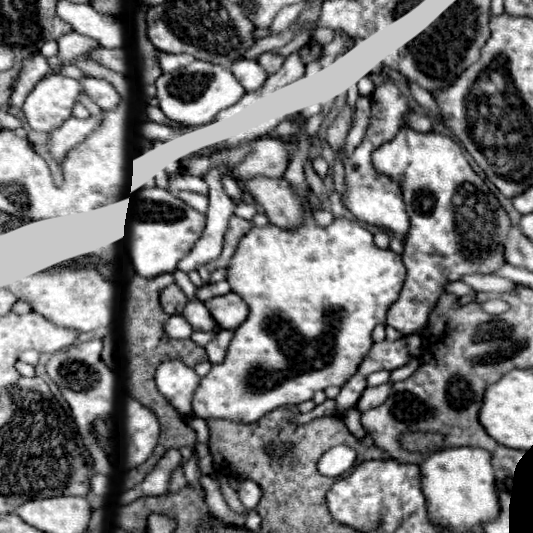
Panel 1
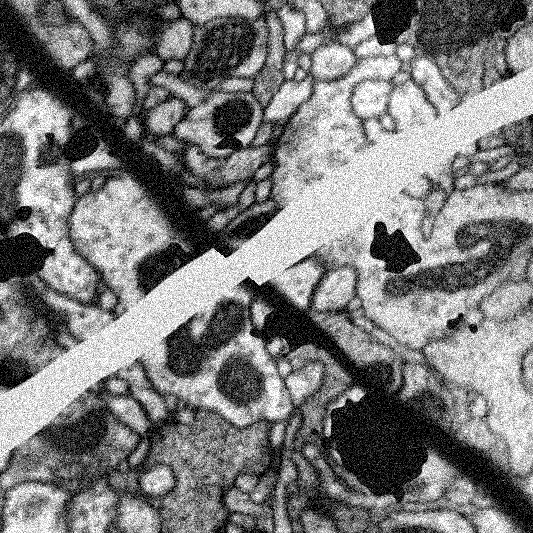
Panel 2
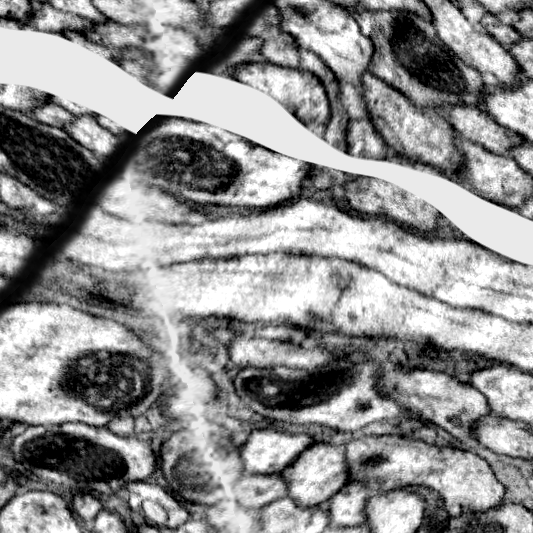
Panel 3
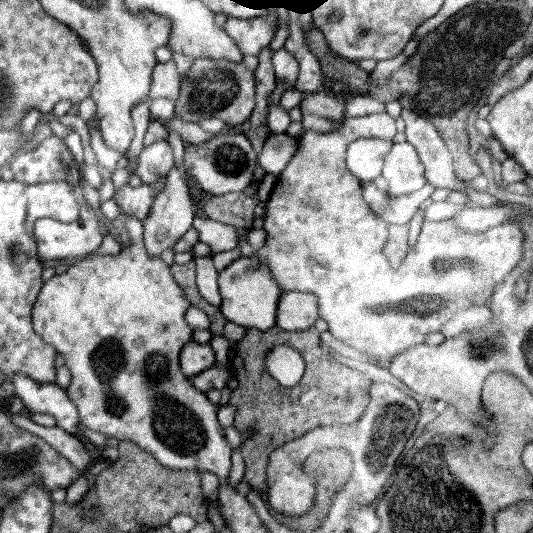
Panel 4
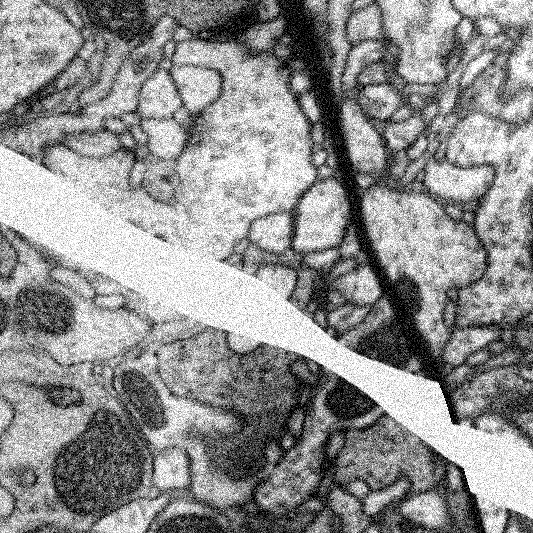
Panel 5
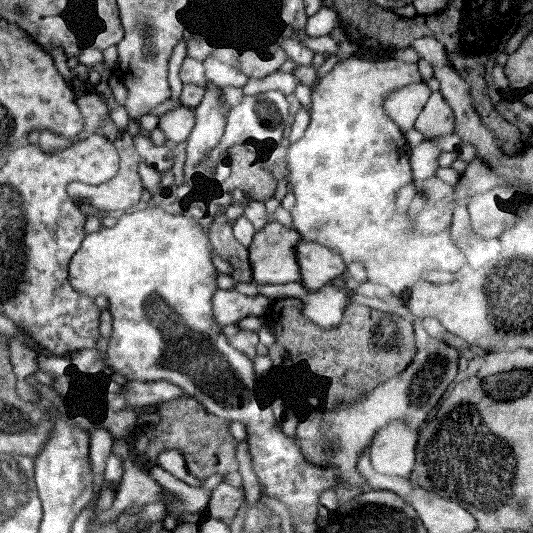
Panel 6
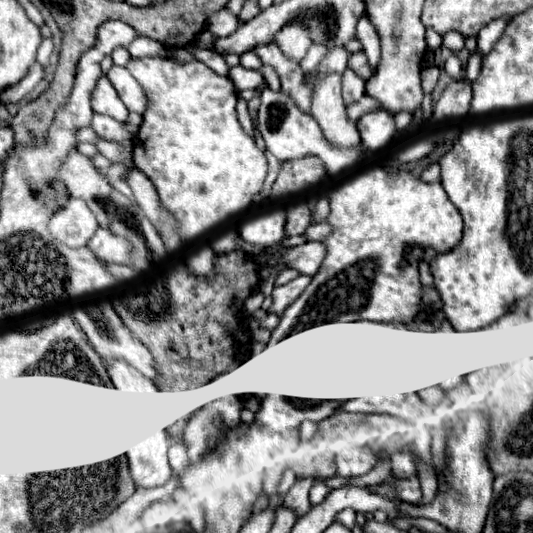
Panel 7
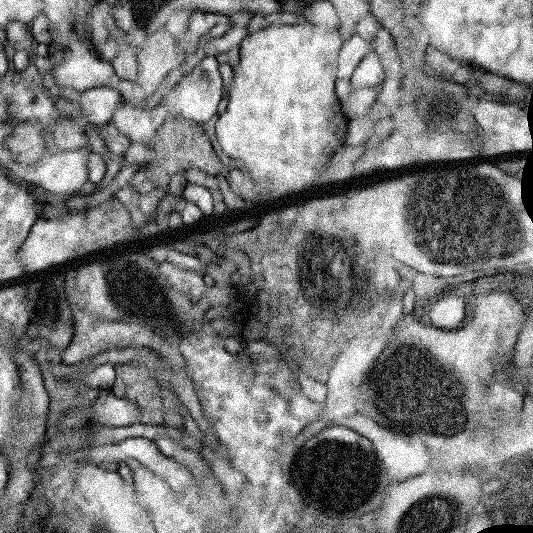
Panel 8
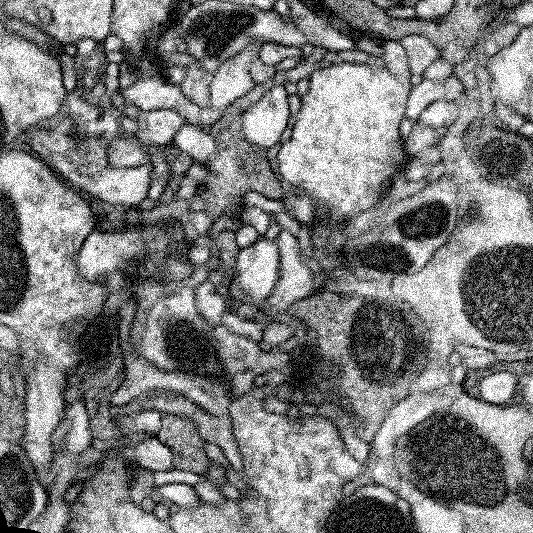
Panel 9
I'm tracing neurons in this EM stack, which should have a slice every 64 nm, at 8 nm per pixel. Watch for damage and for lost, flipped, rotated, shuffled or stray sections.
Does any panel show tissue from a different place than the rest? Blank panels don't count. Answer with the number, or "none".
3

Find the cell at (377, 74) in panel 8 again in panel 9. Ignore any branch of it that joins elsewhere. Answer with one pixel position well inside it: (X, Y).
(442, 114)

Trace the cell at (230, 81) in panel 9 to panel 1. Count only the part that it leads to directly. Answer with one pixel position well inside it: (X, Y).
(283, 208)

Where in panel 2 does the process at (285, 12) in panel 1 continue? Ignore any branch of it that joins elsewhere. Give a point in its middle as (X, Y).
(147, 66)

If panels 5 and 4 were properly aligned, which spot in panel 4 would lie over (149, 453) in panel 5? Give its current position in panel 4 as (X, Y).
(379, 493)

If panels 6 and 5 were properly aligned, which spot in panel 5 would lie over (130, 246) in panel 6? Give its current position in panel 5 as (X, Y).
(427, 231)

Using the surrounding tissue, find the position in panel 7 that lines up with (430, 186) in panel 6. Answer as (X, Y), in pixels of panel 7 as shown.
(112, 173)

